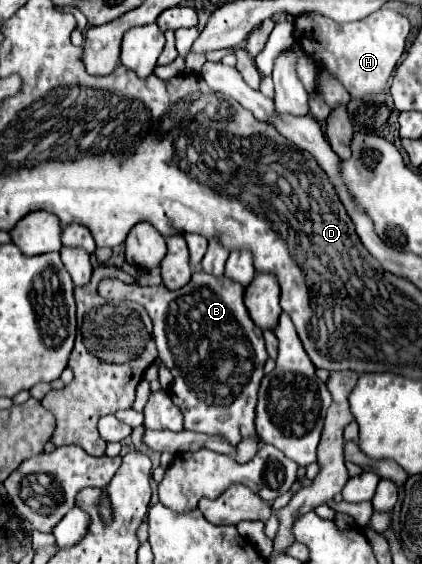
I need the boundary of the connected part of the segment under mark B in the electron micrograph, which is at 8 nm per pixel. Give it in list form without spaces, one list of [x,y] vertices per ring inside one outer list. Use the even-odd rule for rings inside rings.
[[[195,268],[193,278],[181,290],[167,290],[163,284],[159,286],[131,286],[117,278],[103,278],[99,282],[99,296],[105,300],[129,300],[141,304],[153,324],[155,324],[155,342],[159,350],[159,358],[173,374],[173,384],[169,396],[173,404],[183,412],[183,426],[193,432],[217,434],[227,442],[237,446],[243,438],[259,440],[255,432],[255,406],[257,406],[257,390],[263,378],[263,366],[269,358],[265,352],[265,342],[261,328],[249,318],[247,308],[243,304],[243,286],[227,280],[225,276],[215,278],[201,268]]]

